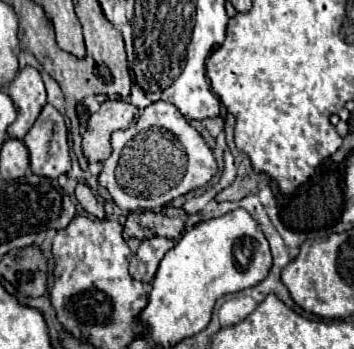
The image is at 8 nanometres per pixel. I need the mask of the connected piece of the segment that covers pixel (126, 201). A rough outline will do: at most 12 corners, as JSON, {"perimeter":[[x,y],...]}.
{"perimeter":[[176,105],[114,131],[98,177],[126,211],[160,211],[218,171]]}

